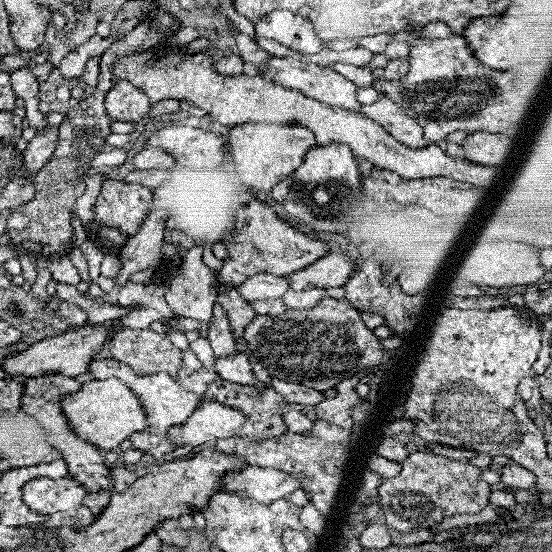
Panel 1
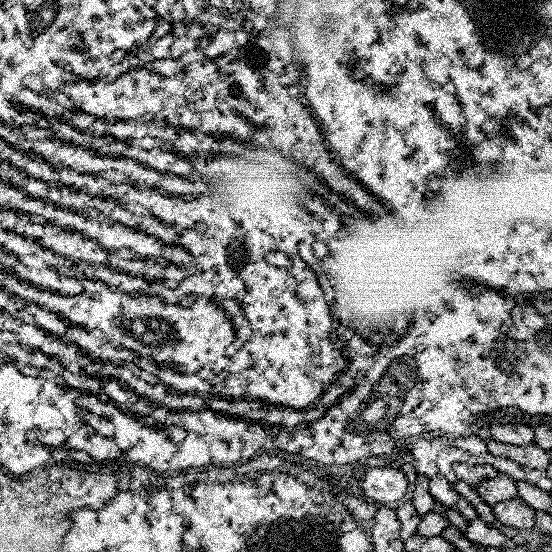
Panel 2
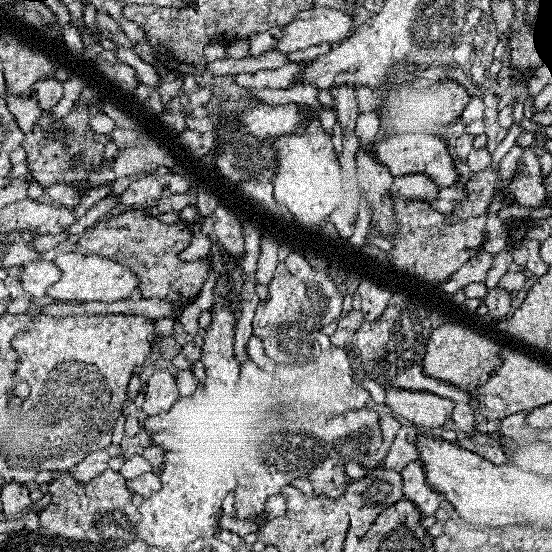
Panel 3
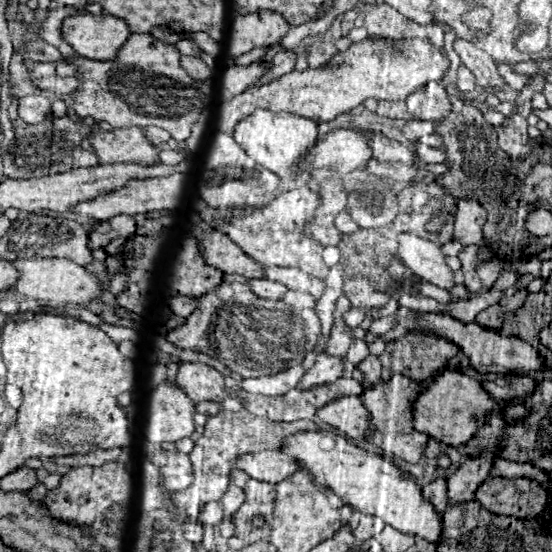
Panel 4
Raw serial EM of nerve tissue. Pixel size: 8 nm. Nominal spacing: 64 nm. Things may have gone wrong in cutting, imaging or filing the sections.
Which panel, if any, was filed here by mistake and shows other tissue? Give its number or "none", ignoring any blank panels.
2

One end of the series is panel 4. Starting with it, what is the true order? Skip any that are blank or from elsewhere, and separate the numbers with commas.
4, 1, 3

